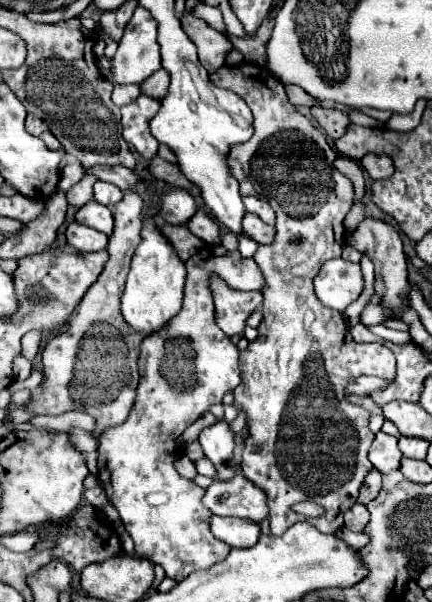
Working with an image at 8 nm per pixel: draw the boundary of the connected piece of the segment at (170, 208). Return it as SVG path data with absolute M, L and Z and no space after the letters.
M167 189L161 195L161 217L171 225L185 225L197 213L195 199L183 189Z

